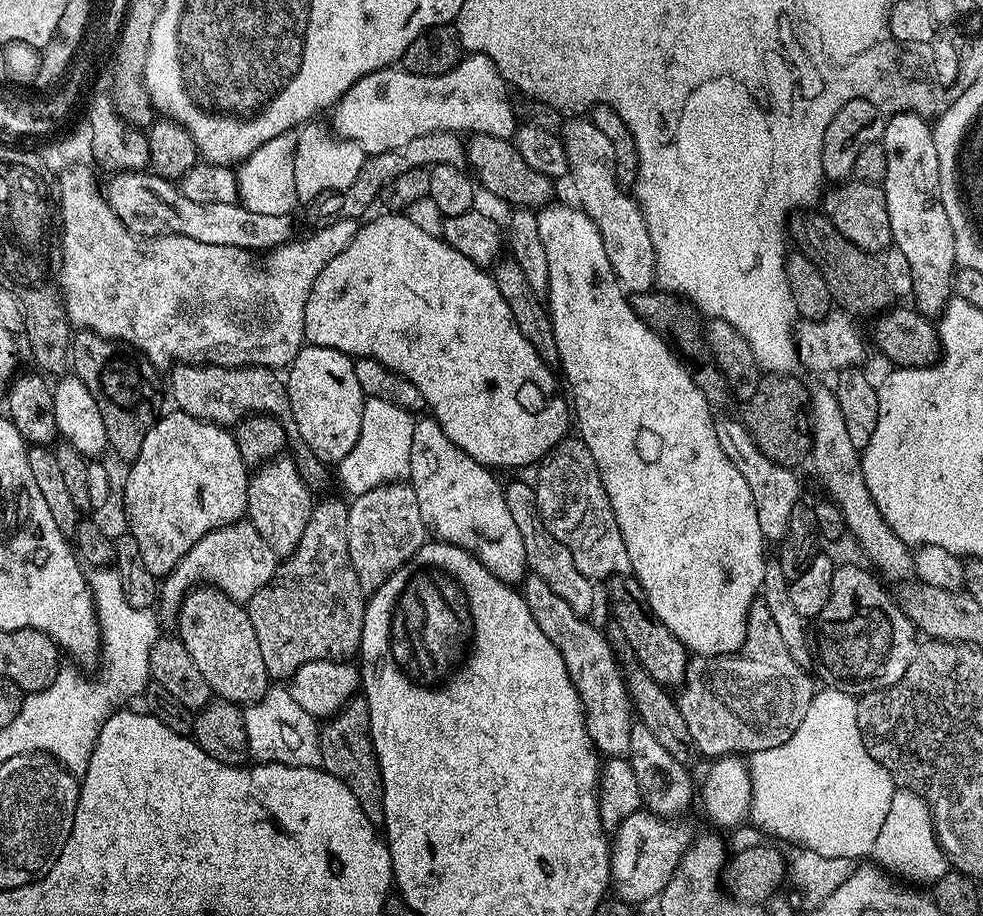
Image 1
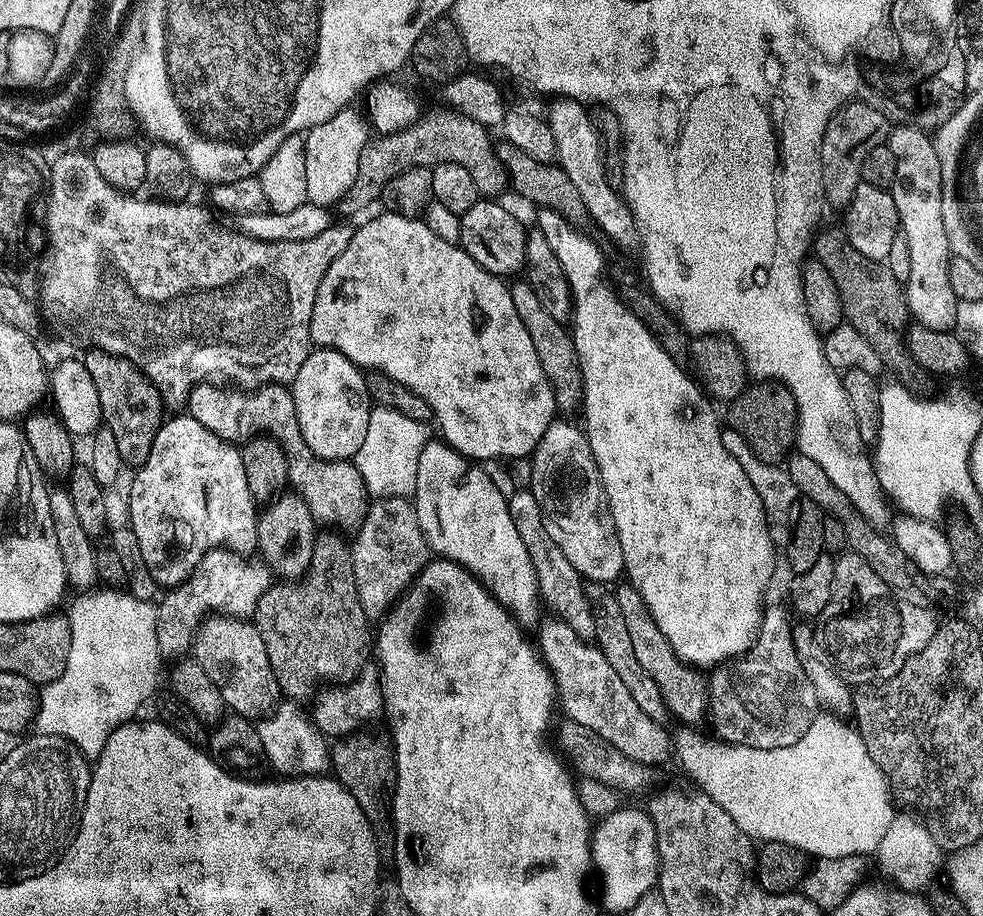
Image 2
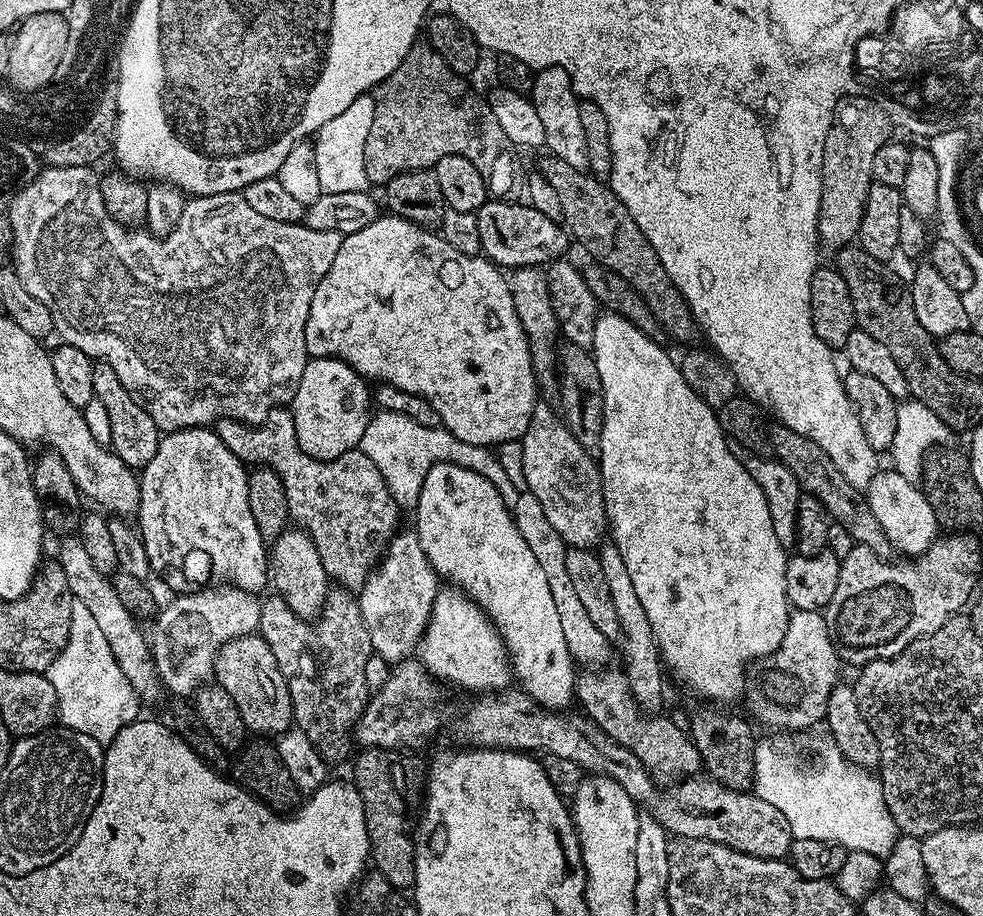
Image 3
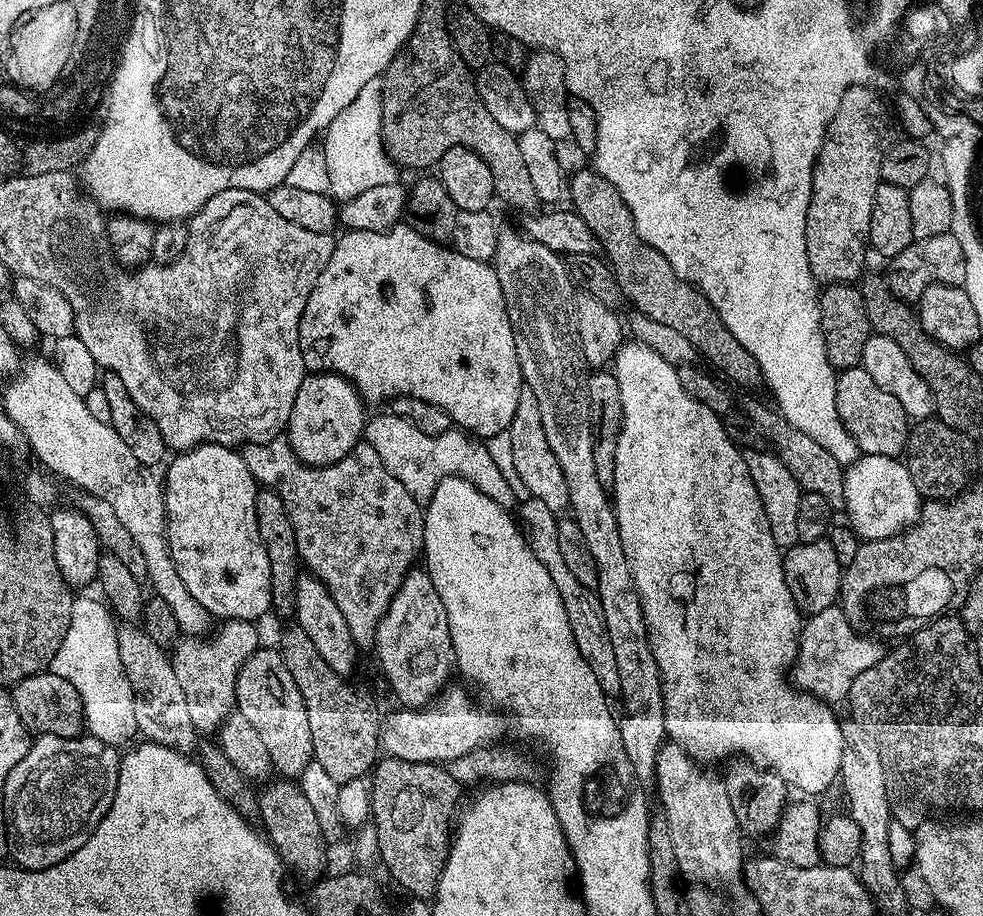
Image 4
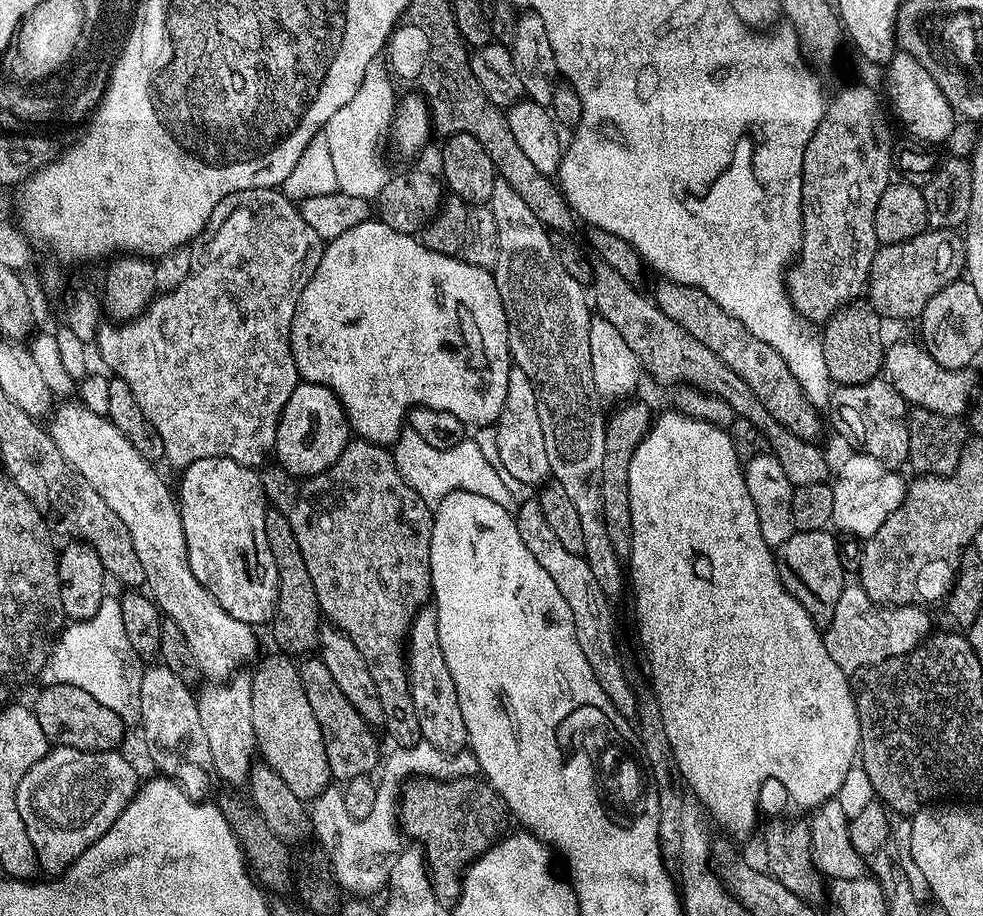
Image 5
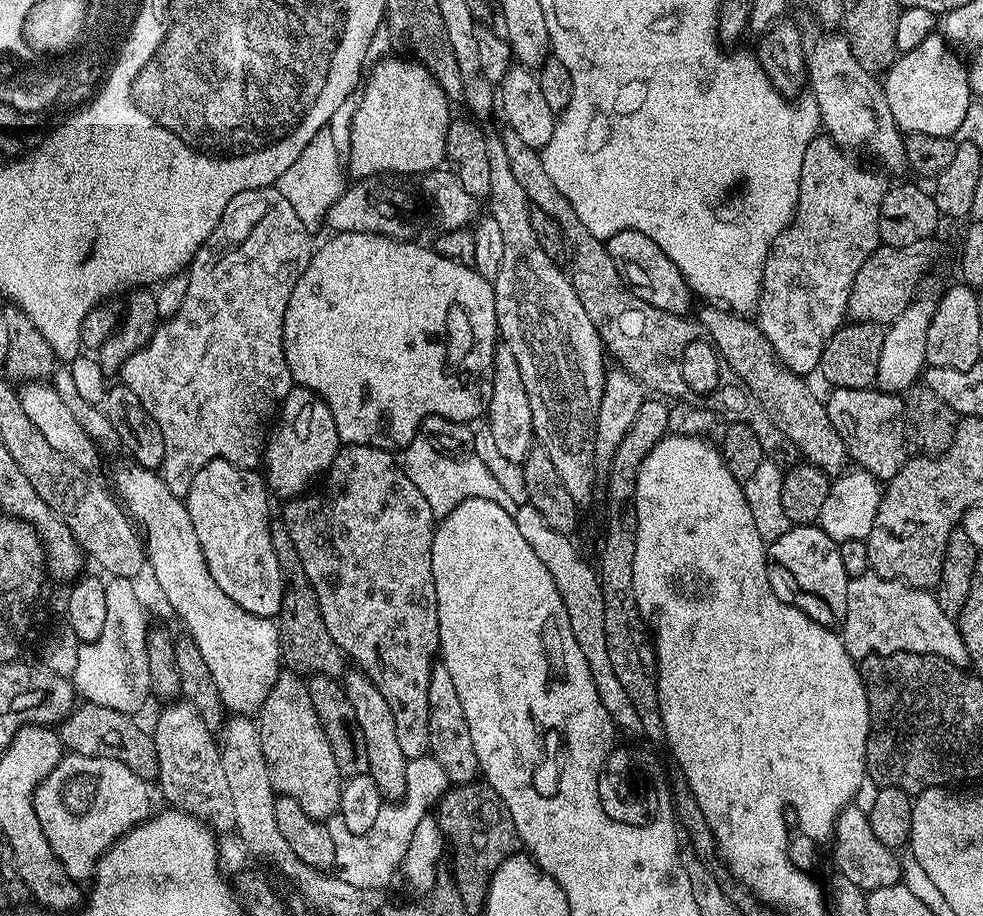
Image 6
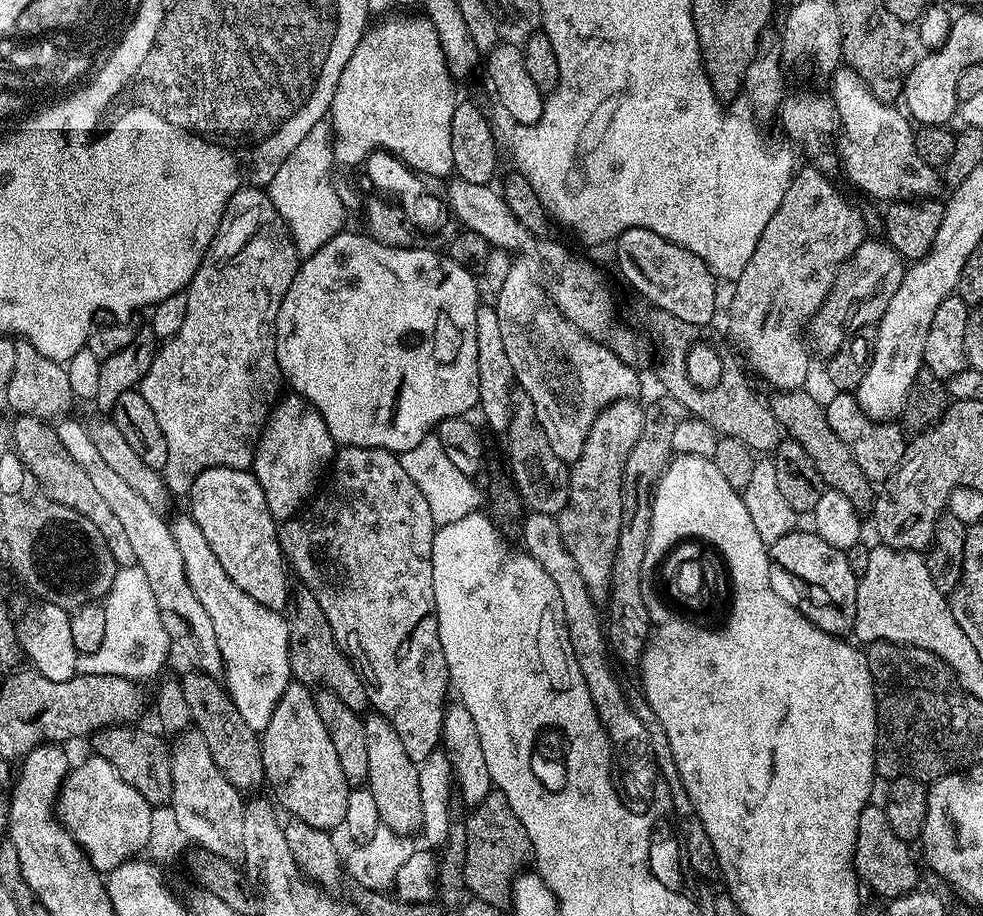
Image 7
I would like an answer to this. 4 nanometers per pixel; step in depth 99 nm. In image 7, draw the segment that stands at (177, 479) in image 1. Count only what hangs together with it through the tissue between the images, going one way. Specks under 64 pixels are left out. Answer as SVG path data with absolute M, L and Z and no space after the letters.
M207 468L202 470L202 474L198 474L198 478L194 478L194 486L189 490L187 499L192 500L192 520L198 522L206 542L210 542L214 558L222 562L222 570L230 574L230 582L246 590L246 594L250 594L254 602L283 613L287 609L290 595L290 572L286 567L284 551L280 548L277 521L272 519L270 506L266 506L266 494L256 473L247 468Z

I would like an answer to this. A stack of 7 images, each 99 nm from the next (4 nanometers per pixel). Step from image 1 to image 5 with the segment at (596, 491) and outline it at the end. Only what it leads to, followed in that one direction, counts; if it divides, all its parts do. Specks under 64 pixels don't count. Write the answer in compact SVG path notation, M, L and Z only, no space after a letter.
M512 366L508 369L506 402L502 414L496 419L496 456L503 475L509 481L540 486L549 479L550 458L546 458L546 438L542 438L542 422L538 422L538 398L534 386L522 370Z

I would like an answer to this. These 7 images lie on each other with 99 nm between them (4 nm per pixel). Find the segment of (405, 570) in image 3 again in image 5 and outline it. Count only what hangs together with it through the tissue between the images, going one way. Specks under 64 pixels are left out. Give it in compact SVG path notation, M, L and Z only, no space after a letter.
M425 606L412 619L412 628L406 641L406 663L408 666L408 685L412 687L414 711L418 713L418 726L423 740L430 746L438 746L443 752L463 752L468 748L466 722L462 722L462 706L458 706L458 690L454 677L450 675L450 666L442 658L442 642L438 642L438 614L435 607Z

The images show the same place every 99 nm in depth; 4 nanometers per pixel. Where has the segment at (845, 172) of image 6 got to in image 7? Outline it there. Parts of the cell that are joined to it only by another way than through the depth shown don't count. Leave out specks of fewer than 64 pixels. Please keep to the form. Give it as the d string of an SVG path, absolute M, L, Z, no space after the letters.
M808 166L812 168L801 167L795 173L794 179L790 187L786 190L786 198L782 198L782 206L778 206L778 210L774 214L774 218L770 218L770 222L766 222L766 230L762 230L762 238L758 238L758 246L754 250L754 254L750 257L750 262L746 262L746 270L742 270L742 274L734 282L736 288L732 292L732 309L728 312L728 332L732 335L731 343L744 351L744 356L748 359L747 367L757 372L766 383L776 392L794 392L805 387L804 384L808 380L808 352L810 348L806 340L806 329L810 323L810 318L815 316L816 311L824 305L824 300L830 294L830 290L836 281L836 275L840 273L842 265L854 254L854 250L858 250L858 246L864 243L866 233L864 233L864 216L844 197L844 192L827 176L827 171L821 170L816 166Z

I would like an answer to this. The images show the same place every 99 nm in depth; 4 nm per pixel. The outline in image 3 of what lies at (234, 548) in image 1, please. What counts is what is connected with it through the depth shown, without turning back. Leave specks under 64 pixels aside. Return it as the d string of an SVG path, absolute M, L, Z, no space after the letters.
M209 586L199 592L177 595L168 605L159 609L155 617L156 629L150 632L152 661L160 675L160 683L176 698L188 698L196 689L204 687L213 679L216 671L216 656L234 638L251 636L260 627L261 601L253 593L231 586Z

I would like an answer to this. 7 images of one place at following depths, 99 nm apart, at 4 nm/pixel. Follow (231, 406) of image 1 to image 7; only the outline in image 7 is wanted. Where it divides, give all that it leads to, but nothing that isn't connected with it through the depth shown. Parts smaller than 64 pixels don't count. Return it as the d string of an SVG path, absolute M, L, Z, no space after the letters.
M341 447L330 465L327 480L328 489L321 491L307 510L279 525L280 548L295 579L297 576L297 581L318 598L318 606L322 606L338 646L348 655L366 686L369 705L398 730L406 754L420 765L441 747L448 692L450 696L434 602L432 547L438 525L430 518L430 505L422 490L402 470L397 453L381 448Z

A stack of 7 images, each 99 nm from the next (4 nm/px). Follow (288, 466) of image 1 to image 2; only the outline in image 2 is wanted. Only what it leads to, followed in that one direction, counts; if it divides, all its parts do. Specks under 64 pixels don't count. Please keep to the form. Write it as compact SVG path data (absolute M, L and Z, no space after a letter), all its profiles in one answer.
M281 494L259 513L256 521L259 559L268 565L273 577L301 578L308 573L317 535L318 525L304 499L295 494Z

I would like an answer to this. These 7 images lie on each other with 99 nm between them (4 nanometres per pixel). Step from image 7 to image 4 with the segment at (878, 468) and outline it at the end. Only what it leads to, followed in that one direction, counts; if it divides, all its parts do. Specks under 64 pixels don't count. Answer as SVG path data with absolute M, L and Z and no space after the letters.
M862 367L845 368L836 378L836 405L838 418L854 438L857 449L866 456L899 457L905 451L910 431L910 417L902 410L902 402L894 398Z

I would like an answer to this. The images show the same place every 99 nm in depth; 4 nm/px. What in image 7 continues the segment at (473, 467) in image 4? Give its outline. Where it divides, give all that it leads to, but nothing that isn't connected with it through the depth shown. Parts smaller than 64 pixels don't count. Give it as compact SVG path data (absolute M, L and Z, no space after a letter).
M429 434L414 446L414 450L406 450L399 453L402 462L402 470L410 474L414 486L422 490L426 502L430 505L430 518L439 526L458 522L458 518L466 518L466 514L481 511L480 492L476 489L477 481L473 477L462 474L462 470L457 470L454 462L446 458L446 450L442 450L442 442L438 442L435 434Z

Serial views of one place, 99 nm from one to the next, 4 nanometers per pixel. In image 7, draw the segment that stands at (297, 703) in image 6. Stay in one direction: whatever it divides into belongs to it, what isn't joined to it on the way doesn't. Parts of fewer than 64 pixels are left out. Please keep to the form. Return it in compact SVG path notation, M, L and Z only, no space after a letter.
M289 683L274 706L274 714L270 714L270 726L260 736L260 753L264 780L272 787L275 803L281 809L284 807L289 817L306 822L306 826L329 830L343 825L350 786L346 774L342 774L334 742L330 742L330 734L322 726L313 689L305 684Z

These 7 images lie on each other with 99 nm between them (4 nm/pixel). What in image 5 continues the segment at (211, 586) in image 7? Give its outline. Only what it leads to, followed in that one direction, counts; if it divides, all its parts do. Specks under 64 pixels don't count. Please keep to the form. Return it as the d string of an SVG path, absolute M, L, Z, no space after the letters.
M72 402L61 403L64 405L61 408L59 405L51 413L52 424L47 425L54 446L58 446L62 458L66 458L68 465L78 474L82 474L82 478L86 478L86 482L90 482L90 486L94 486L94 490L98 490L98 494L102 494L106 506L110 506L110 510L114 510L114 514L118 514L118 518L122 518L122 522L126 522L126 530L130 530L134 550L138 553L138 562L142 562L144 584L147 591L160 607L161 613L167 619L178 622L182 634L186 634L186 642L190 642L190 650L194 650L194 662L197 669L203 675L205 672L209 681L227 681L245 667L244 663L247 660L255 661L257 659L257 629L246 622L238 622L238 618L230 618L230 614L226 614L226 610L222 610L222 606L218 606L218 602L210 594L210 590L206 590L206 586L202 586L202 582L198 582L198 578L194 578L188 565L186 538L182 534L180 505L173 489L171 492L164 485L163 478L152 469L155 468L153 461L142 458L142 454L138 454L138 450L134 450L134 446L130 446L130 442L126 442L122 430L118 430L118 426L114 426L107 415L94 414L81 402L68 403Z

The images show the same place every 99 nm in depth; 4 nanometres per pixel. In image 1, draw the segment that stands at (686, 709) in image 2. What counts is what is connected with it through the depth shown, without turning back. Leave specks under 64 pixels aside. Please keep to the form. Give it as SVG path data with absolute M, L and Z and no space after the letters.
M613 576L607 581L606 587L608 600L612 603L611 619L618 626L622 626L622 634L626 634L626 642L630 642L630 650L634 650L634 658L638 658L641 669L660 684L679 685L688 669L690 653L684 643L652 615L652 607L642 586L634 578Z

